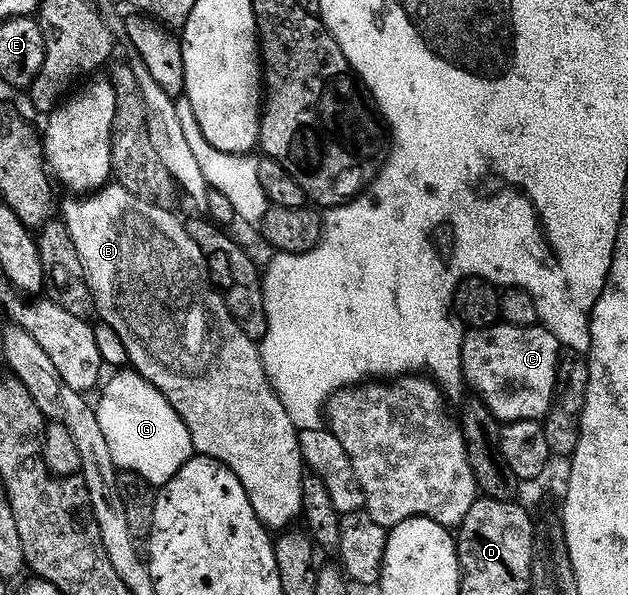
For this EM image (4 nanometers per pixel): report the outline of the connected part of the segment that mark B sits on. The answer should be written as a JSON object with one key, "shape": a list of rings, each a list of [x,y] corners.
{"shape":[[[116,182],[106,184],[103,191],[92,198],[69,199],[73,200],[63,201],[62,199],[60,201],[60,219],[71,234],[71,240],[81,258],[81,265],[85,269],[87,282],[93,286],[93,292],[97,295],[97,312],[101,315],[100,319],[113,327],[115,334],[119,334],[119,338],[123,340],[132,371],[140,374],[147,382],[151,382],[151,386],[158,388],[163,394],[163,398],[167,398],[167,402],[171,402],[171,406],[184,422],[187,434],[191,436],[194,453],[215,458],[223,466],[227,466],[227,470],[231,470],[231,474],[235,474],[235,478],[239,478],[243,490],[247,490],[247,502],[251,502],[251,510],[255,510],[259,522],[269,530],[274,530],[273,528],[277,528],[276,530],[288,529],[292,525],[289,523],[301,516],[303,463],[297,441],[299,430],[291,422],[291,418],[287,418],[287,410],[283,410],[283,402],[279,402],[277,392],[271,386],[271,382],[263,370],[258,341],[252,340],[231,314],[225,297],[221,295],[221,289],[213,283],[213,275],[209,272],[209,261],[205,259],[203,250],[199,246],[195,246],[195,238],[191,238],[191,234],[187,234],[185,220],[182,217],[177,217],[176,211],[161,209],[151,201],[145,201],[143,198],[129,193]]]}

